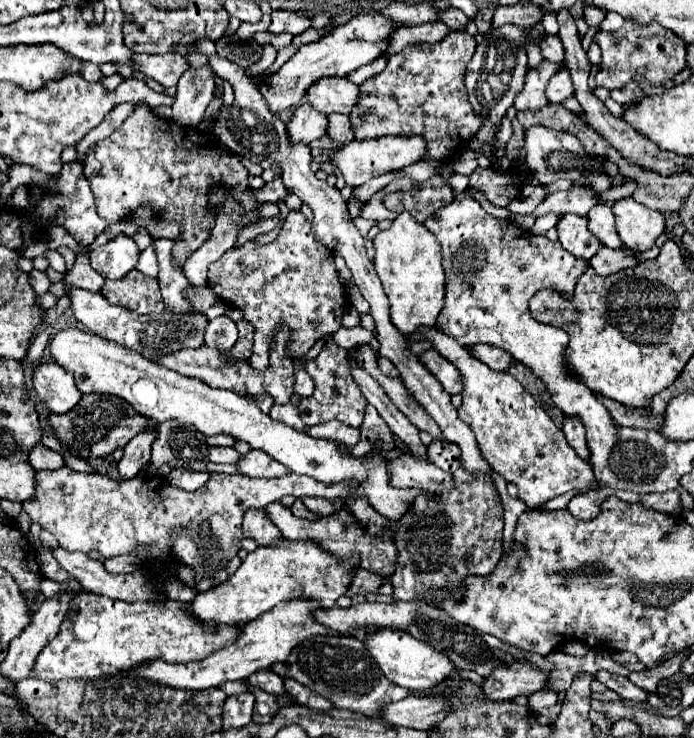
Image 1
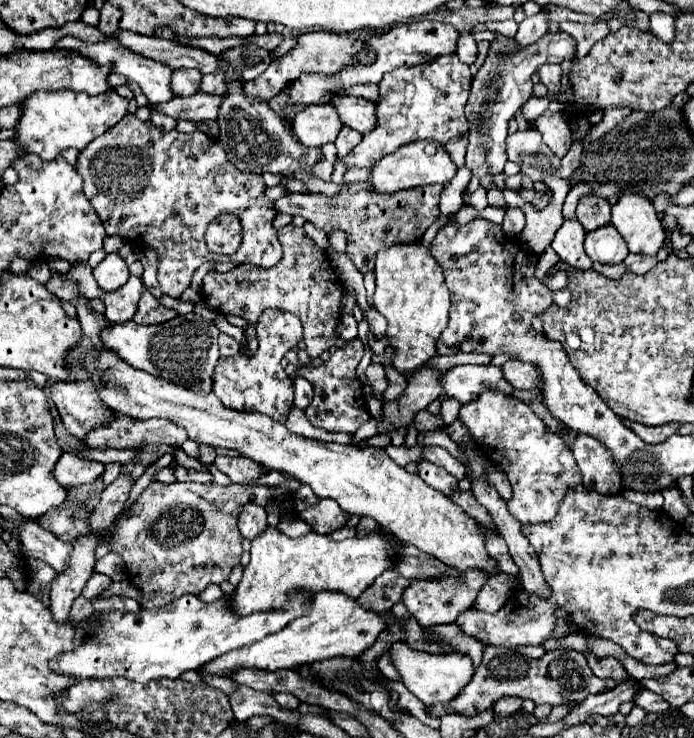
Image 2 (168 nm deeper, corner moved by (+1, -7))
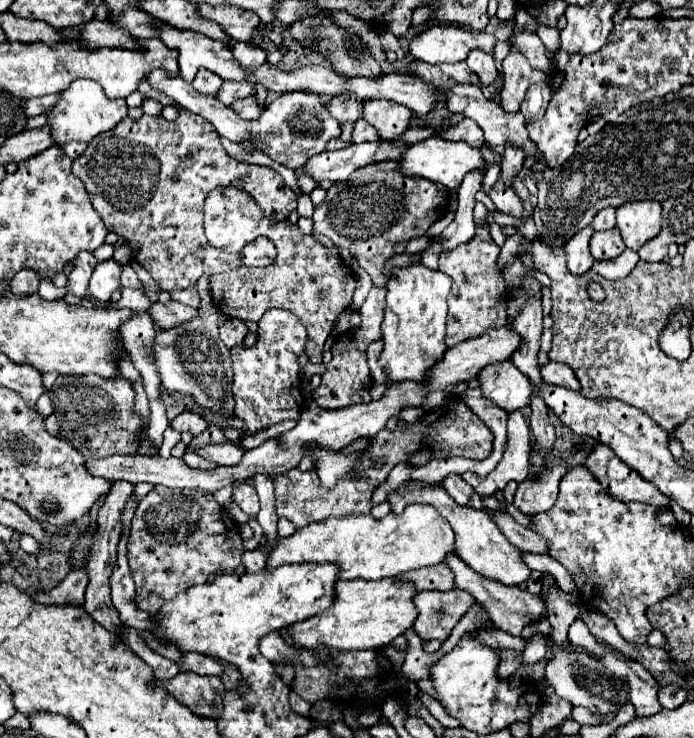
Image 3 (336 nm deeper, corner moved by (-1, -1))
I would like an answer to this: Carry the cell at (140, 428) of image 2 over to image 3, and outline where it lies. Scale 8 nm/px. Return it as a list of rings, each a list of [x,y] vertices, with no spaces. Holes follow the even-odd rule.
[[[183,412],[179,414],[171,426],[177,430],[177,432],[189,432],[191,436],[199,436],[201,432],[205,432],[209,428],[209,424],[205,422],[205,418],[193,414],[193,412]]]

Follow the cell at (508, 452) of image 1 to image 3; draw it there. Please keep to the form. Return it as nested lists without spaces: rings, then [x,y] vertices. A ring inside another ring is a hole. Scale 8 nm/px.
[[[561,462],[557,466],[547,466],[537,478],[529,476],[523,484],[519,484],[513,504],[529,516],[549,510],[553,506],[553,502],[557,500],[559,480],[563,478],[565,472],[567,472],[567,468]]]

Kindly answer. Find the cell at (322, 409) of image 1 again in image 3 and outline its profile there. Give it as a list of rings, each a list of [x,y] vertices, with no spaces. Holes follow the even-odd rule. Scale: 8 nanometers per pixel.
[[[373,286],[367,300],[363,302],[359,314],[361,314],[361,326],[359,328],[351,328],[347,332],[343,332],[331,346],[331,354],[333,360],[329,362],[327,370],[323,372],[323,382],[321,386],[313,392],[313,400],[325,408],[325,410],[333,410],[333,408],[345,408],[351,404],[363,404],[363,402],[371,402],[369,390],[373,386],[373,378],[369,374],[369,364],[367,364],[367,346],[369,342],[381,338],[381,322],[383,322],[383,312],[385,312],[385,286]]]

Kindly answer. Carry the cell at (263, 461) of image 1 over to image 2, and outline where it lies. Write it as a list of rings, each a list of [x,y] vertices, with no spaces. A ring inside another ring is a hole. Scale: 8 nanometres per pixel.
[[[217,456],[215,458],[215,466],[229,476],[231,482],[237,484],[251,484],[253,480],[259,480],[261,476],[267,474],[265,466],[261,466],[259,462],[251,460],[251,458],[243,458],[243,456]]]

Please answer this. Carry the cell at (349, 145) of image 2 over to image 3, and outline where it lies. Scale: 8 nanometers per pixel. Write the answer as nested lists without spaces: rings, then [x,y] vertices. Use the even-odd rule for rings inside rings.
[[[357,120],[355,122],[355,130],[353,130],[353,142],[375,142],[375,140],[381,140],[377,130],[373,130],[373,126],[367,126],[363,120]]]

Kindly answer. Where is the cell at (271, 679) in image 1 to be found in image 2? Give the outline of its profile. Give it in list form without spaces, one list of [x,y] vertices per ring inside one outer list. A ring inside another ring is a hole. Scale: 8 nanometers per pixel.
[[[277,692],[277,694],[273,694],[273,698],[275,698],[275,702],[279,702],[287,710],[297,710],[297,706],[299,706],[299,700],[295,700],[295,696],[291,696],[291,694]]]

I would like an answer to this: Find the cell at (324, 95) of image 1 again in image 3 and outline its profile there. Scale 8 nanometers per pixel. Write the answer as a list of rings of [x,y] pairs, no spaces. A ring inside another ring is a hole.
[[[365,100],[363,120],[377,128],[383,140],[399,138],[411,126],[413,110],[389,100]]]

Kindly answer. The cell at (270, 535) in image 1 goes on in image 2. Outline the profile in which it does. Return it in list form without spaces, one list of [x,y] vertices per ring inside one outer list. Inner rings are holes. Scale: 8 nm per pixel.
[[[245,504],[239,514],[239,532],[243,538],[253,540],[267,528],[267,512],[257,504]]]

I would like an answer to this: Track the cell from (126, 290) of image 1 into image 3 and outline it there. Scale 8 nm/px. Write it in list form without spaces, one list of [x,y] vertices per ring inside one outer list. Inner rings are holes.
[[[169,300],[167,304],[155,302],[149,310],[151,318],[163,328],[173,328],[173,326],[179,326],[181,322],[191,322],[193,318],[197,318],[197,312],[199,312],[197,308],[185,306],[175,300]]]

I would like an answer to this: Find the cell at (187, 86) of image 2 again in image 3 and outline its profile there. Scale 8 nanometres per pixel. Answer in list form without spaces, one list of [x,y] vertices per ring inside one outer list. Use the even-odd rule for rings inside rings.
[[[199,70],[195,80],[193,80],[193,88],[199,90],[201,94],[209,94],[209,96],[217,96],[217,90],[221,88],[221,78],[209,70]]]

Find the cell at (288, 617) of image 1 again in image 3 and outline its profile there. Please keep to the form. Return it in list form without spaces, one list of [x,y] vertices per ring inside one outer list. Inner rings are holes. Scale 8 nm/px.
[[[383,578],[377,582],[349,580],[337,582],[337,596],[335,604],[319,616],[309,620],[297,622],[289,626],[289,636],[295,644],[303,648],[317,648],[321,642],[335,650],[367,650],[367,648],[381,648],[387,646],[393,638],[401,636],[417,618],[417,608],[413,606],[413,596],[417,590],[409,580],[397,578]]]

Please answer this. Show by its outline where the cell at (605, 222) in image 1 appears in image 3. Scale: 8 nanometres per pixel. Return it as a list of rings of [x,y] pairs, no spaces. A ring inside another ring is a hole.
[[[617,228],[595,232],[591,238],[591,254],[595,260],[613,260],[625,250],[625,242]]]

